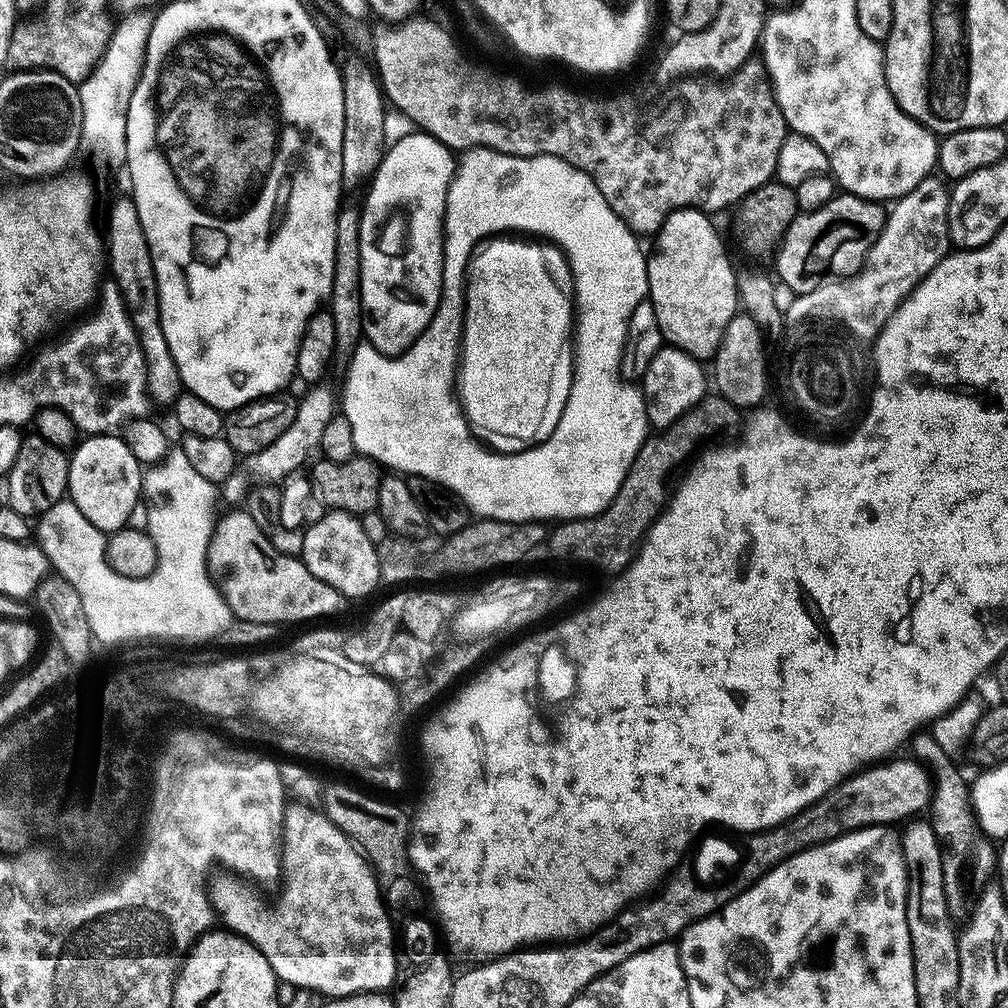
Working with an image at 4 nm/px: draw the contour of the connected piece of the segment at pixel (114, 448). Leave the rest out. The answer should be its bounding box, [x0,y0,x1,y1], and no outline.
[68,434,142,534]

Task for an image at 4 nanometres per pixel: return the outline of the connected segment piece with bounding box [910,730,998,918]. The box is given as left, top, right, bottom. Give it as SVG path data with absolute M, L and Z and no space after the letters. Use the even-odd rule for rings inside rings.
M919 730L913 732L910 737L911 748L911 755L927 765L929 769L940 768L937 772L934 772L930 823L944 849L942 876L946 886L946 900L953 917L964 918L969 915L970 905L974 900L974 889L977 886L989 883L997 871L998 848L979 829L975 813L971 809L969 781L967 779L964 781L964 776L958 769L944 768L948 764L948 759L950 759L949 753L944 752L942 746L938 746L938 742L933 738L931 731Z

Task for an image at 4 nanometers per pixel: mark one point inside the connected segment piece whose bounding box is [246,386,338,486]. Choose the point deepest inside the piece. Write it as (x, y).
(270, 466)

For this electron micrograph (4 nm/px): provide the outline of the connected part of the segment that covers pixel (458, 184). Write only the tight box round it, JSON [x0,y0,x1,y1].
[342,147,650,522]

